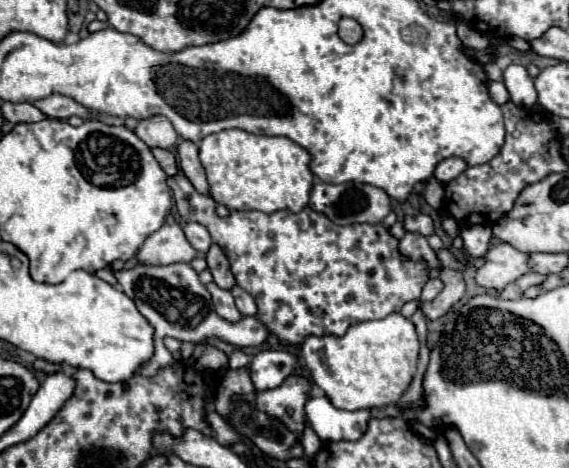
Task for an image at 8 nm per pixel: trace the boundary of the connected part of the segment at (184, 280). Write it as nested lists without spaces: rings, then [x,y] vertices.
[[[140,263],[128,269],[126,273],[114,273],[114,275],[122,285],[122,291],[134,301],[138,311],[154,327],[156,349],[154,349],[154,355],[146,363],[142,363],[140,367],[142,375],[156,375],[158,369],[166,367],[172,361],[172,355],[166,355],[168,359],[158,359],[158,349],[166,349],[166,347],[160,347],[164,337],[174,337],[180,341],[204,341],[210,337],[218,337],[238,347],[258,347],[270,337],[270,331],[266,329],[266,325],[256,317],[242,317],[236,325],[220,319],[214,311],[208,289],[200,283],[198,273],[186,263],[174,263],[164,267]]]

